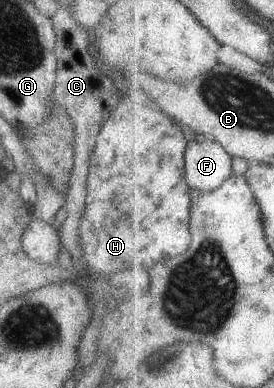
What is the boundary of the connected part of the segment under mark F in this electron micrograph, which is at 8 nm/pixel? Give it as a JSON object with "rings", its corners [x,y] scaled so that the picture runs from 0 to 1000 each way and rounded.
{"rings":[[[708,356],[675,407],[679,466],[701,492],[781,492],[854,446],[847,399],[770,358]]]}

